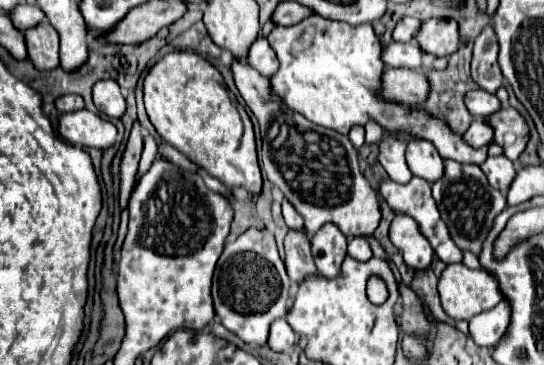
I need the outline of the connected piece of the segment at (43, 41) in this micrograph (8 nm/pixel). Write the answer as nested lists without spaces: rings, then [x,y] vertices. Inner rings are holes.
[[[39,22],[25,30],[23,36],[29,60],[37,70],[53,70],[59,66],[59,34],[49,26],[49,22]]]

